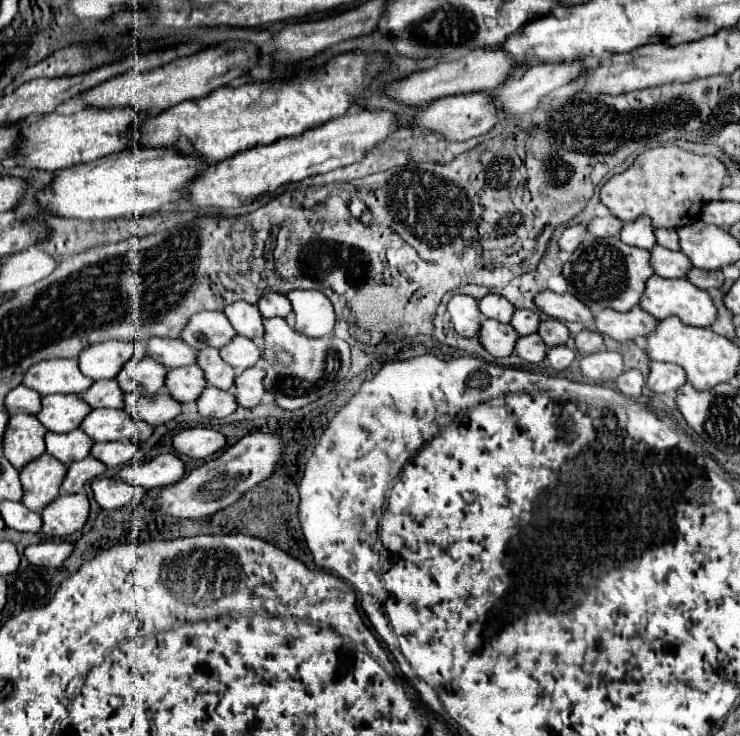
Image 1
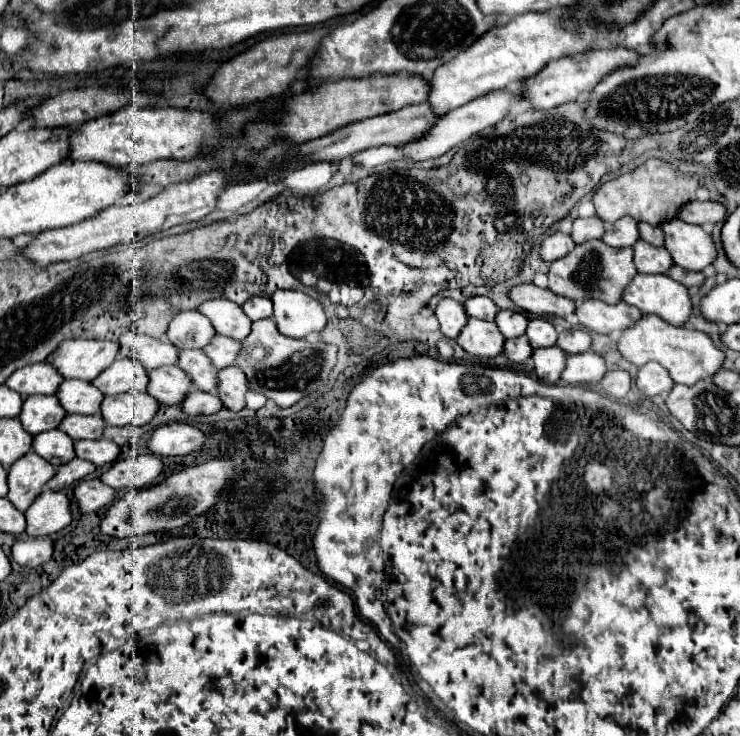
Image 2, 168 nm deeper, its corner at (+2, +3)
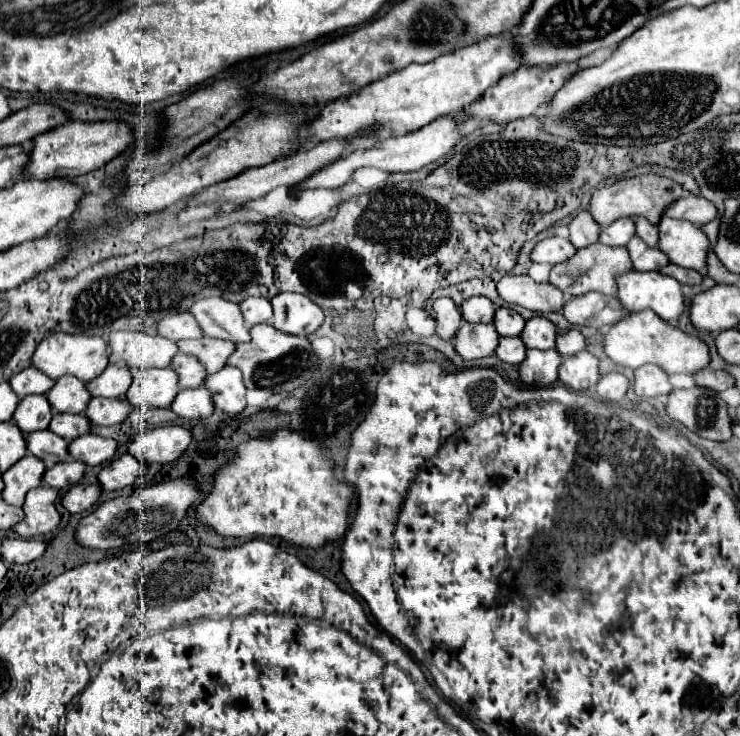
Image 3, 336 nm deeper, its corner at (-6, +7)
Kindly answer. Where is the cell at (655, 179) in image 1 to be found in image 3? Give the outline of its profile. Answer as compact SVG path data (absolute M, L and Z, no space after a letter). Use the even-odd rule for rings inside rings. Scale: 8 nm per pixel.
M654 173L638 175L638 177L622 179L622 181L616 181L612 185L598 189L590 199L590 213L600 227L608 227L612 221L616 221L620 217L638 217L638 215L642 215L650 223L658 225L664 209L670 203L674 203L676 199L680 199L682 195L684 195L684 189L678 183L674 183L672 179L666 179L666 177L660 177Z

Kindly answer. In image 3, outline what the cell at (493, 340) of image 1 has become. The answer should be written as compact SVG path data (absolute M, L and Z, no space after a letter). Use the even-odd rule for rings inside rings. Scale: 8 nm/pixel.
M462 323L454 337L454 349L464 361L482 359L494 355L498 339L500 335L496 333L492 323Z

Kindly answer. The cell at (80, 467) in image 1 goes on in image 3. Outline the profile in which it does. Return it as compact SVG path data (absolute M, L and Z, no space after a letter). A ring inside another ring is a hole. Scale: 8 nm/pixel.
M76 459L74 461L60 461L52 469L46 469L46 473L42 477L42 483L60 491L64 487L70 487L70 485L78 483L84 475L84 467L86 465L76 461Z

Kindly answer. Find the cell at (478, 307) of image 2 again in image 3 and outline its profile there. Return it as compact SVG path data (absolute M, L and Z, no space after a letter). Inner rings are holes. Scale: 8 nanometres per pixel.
M470 297L460 305L460 313L468 323L492 323L494 305L486 297Z

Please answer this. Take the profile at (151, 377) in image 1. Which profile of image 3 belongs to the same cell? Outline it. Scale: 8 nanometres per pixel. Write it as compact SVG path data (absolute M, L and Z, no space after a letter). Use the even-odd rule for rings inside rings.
M108 365L102 375L86 383L86 389L92 397L122 397L128 391L128 385L132 383L132 371L128 367Z

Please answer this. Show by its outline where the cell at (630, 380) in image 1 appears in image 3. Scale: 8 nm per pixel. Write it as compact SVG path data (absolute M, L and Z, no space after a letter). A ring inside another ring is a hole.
M608 373L600 377L596 385L596 393L606 401L620 401L628 391L628 379L622 373Z

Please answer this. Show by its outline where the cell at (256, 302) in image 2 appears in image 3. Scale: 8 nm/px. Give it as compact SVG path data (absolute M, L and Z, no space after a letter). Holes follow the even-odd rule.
M264 297L244 299L240 303L240 311L242 311L246 327L254 327L258 323L270 323L272 321L272 305Z

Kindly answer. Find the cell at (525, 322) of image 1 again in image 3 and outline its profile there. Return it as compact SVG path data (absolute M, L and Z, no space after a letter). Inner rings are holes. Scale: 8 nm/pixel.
M500 307L500 309L496 309L496 315L494 315L494 321L492 323L494 323L496 331L502 337L516 337L516 335L522 333L526 321L516 311L506 309L506 307Z

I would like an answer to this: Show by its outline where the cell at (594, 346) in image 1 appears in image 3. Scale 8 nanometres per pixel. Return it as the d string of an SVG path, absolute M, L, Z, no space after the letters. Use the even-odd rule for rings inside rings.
M570 329L570 331L556 337L556 351L562 357L570 357L570 355L582 351L584 345L586 345L584 335L580 335L580 331L576 331L576 329Z

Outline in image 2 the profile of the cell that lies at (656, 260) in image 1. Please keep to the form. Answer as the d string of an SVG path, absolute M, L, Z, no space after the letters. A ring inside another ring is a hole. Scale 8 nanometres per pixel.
M642 239L634 245L634 263L638 273L668 273L668 267L674 265L664 247L652 247Z

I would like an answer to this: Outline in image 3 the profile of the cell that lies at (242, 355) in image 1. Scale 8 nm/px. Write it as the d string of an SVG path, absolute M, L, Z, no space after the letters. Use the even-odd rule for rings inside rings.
M192 339L192 341L176 341L178 349L186 355L196 357L206 373L216 373L226 365L226 359L230 353L234 353L234 343L232 341L220 341L220 339Z

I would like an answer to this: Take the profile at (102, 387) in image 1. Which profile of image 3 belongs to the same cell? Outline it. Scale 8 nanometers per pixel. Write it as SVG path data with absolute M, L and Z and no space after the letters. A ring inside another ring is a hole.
M66 375L54 381L46 399L52 405L52 413L82 413L90 401L90 393L80 379Z

